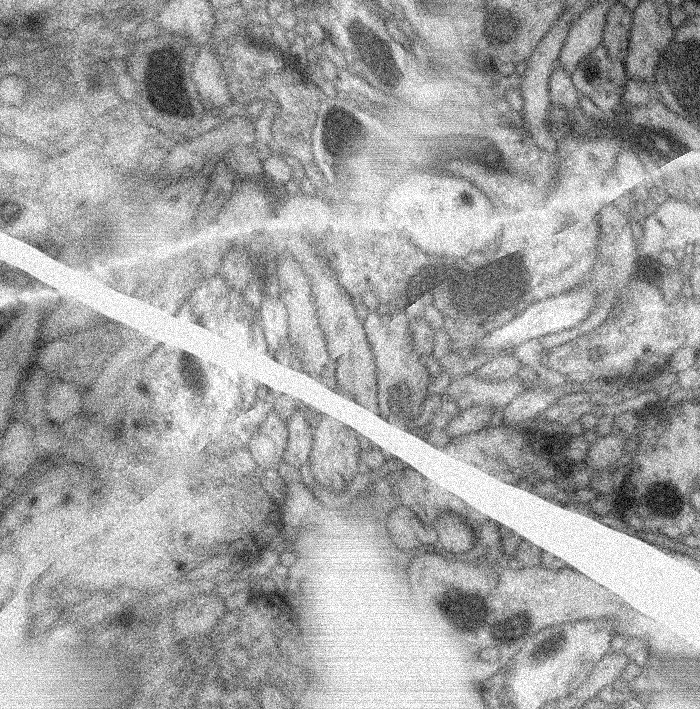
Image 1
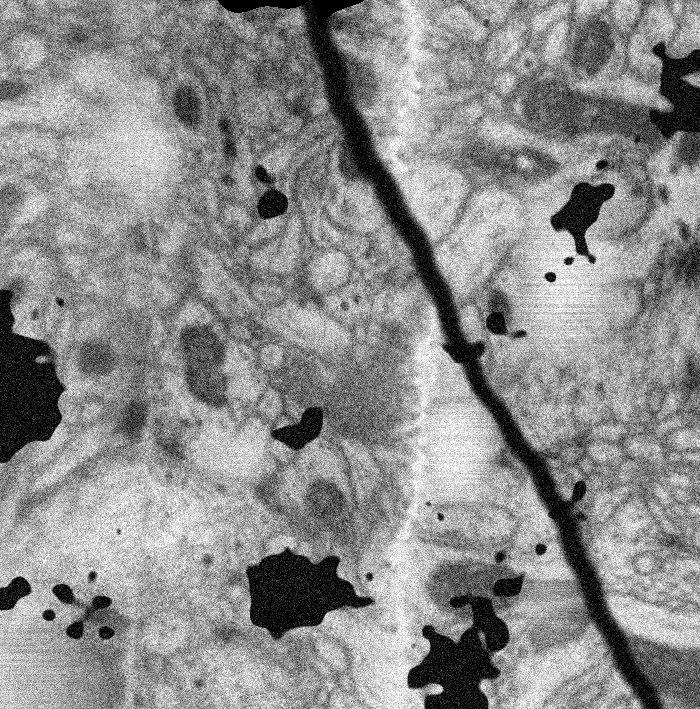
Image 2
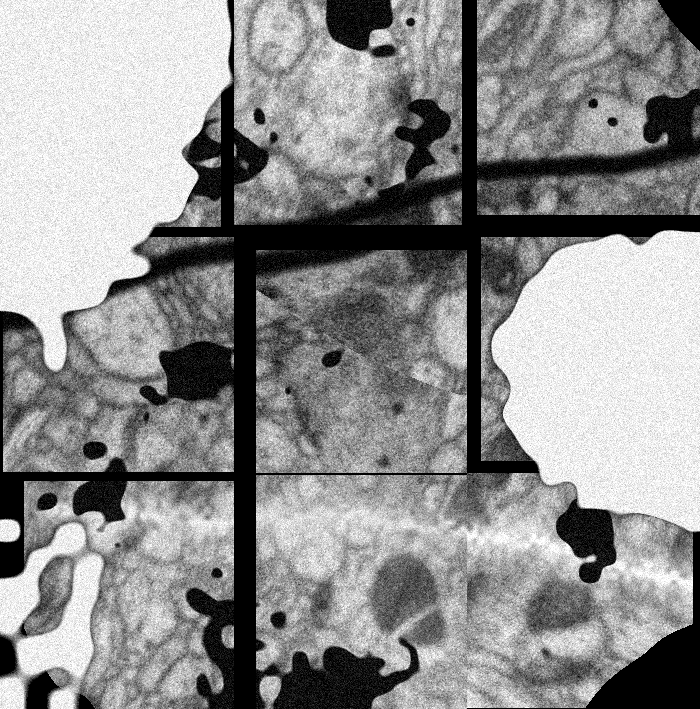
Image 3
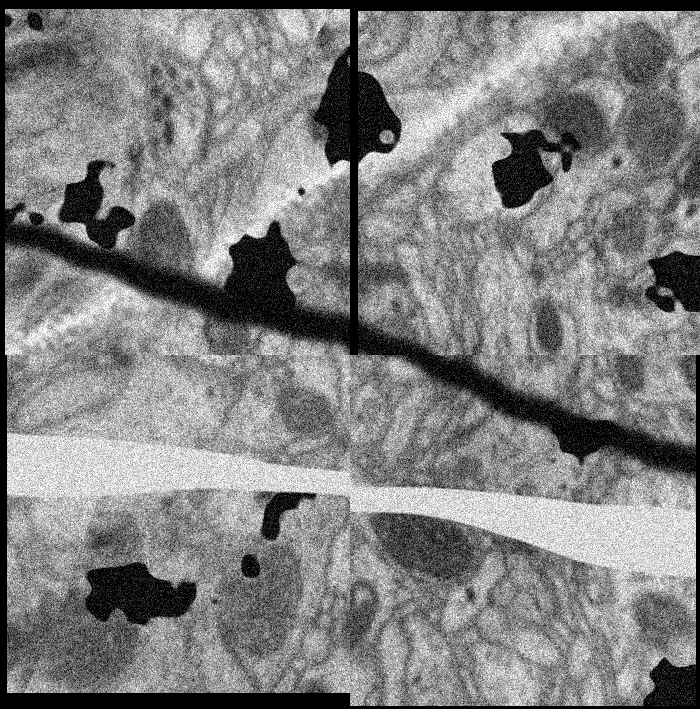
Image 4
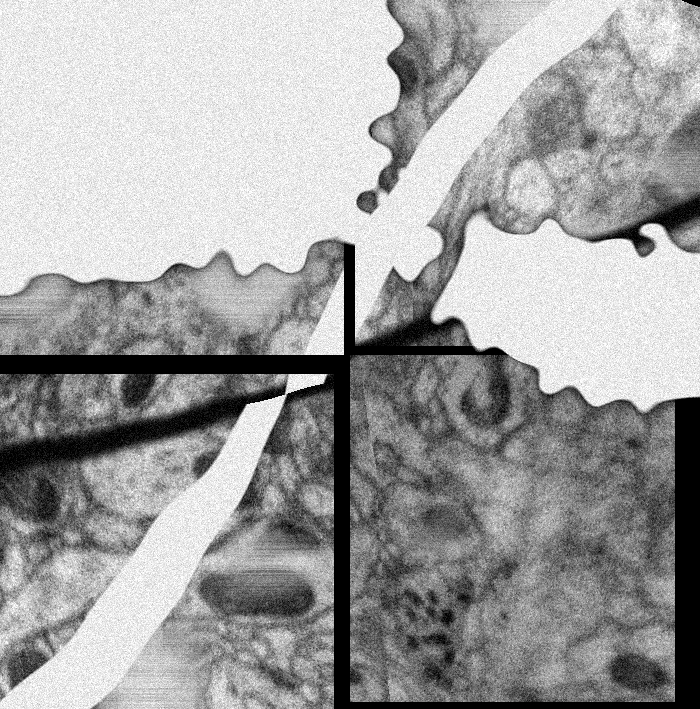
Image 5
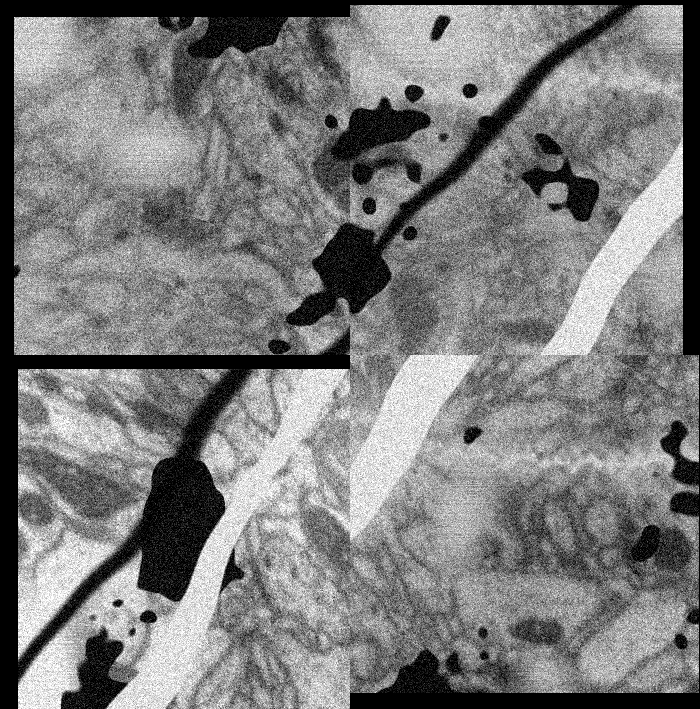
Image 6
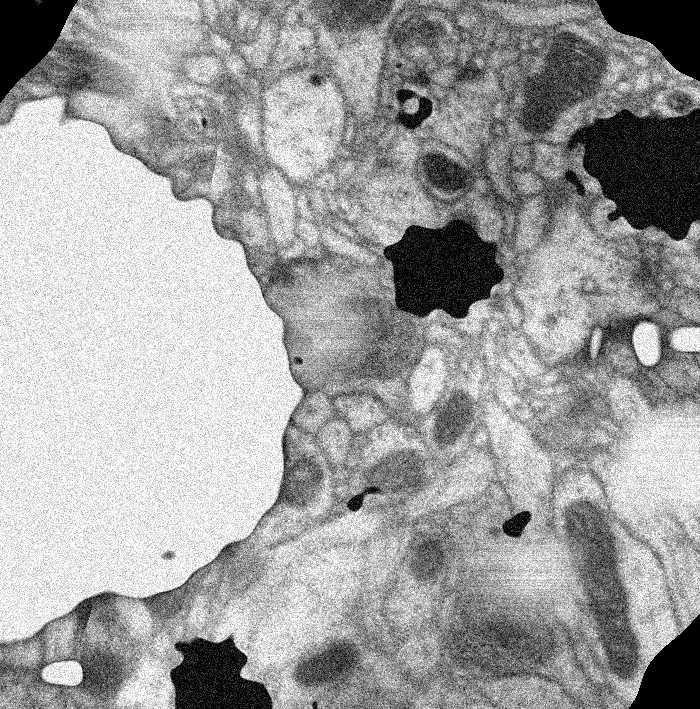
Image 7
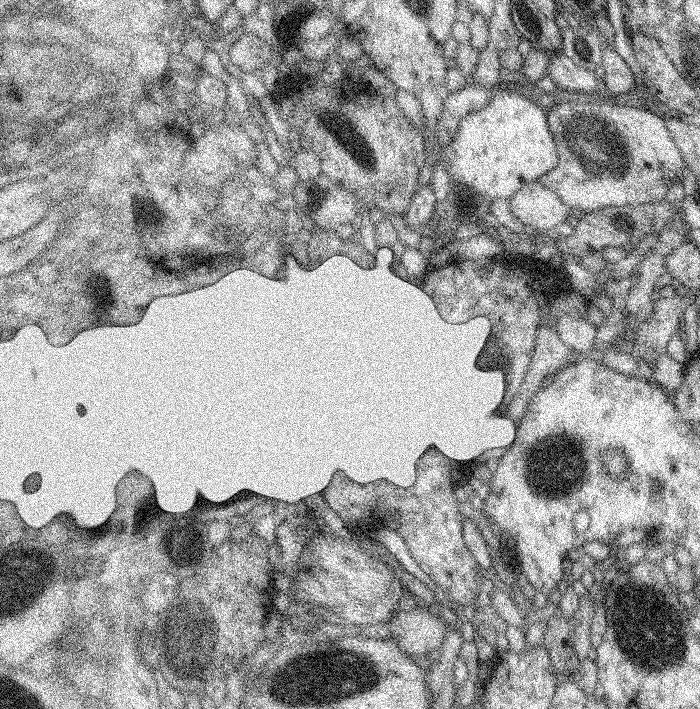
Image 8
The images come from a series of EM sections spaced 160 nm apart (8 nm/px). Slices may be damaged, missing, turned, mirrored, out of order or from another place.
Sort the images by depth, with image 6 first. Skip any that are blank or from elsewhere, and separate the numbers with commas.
6, 1, 2, 5, 4, 7, 3, 8

